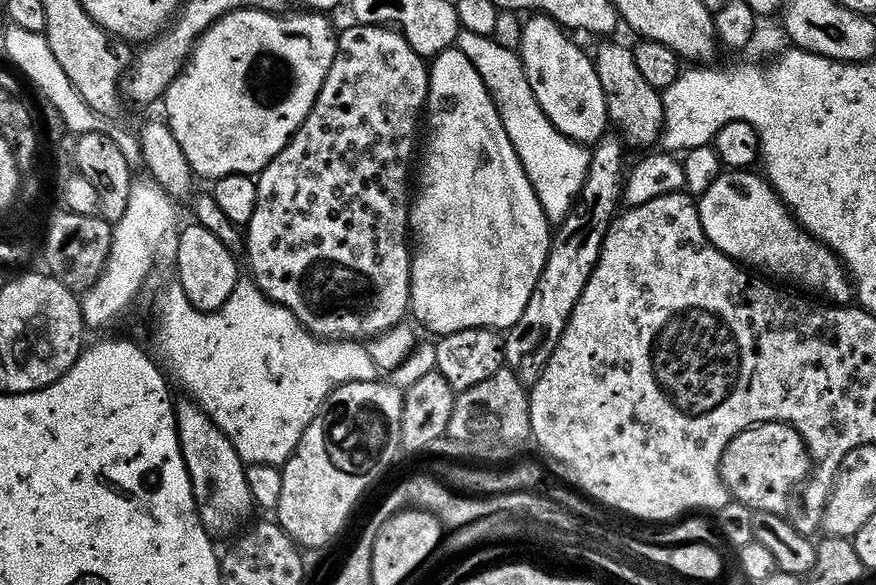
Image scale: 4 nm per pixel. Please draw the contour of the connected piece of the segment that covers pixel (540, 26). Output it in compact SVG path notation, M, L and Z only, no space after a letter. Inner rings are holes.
M536 14L520 36L518 55L524 63L524 73L538 98L538 106L550 118L550 122L566 138L585 146L595 146L609 131L610 121L606 94L602 94L602 82L598 82L598 70L593 57L575 44L573 37L548 16Z

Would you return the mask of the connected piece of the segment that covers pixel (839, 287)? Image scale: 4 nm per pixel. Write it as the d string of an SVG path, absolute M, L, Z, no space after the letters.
M725 171L699 197L700 221L708 241L737 264L777 285L827 298L836 306L847 305L853 299L854 288L839 256L805 232L767 179L754 173Z

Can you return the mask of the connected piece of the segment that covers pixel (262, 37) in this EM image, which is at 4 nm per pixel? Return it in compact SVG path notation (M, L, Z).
M241 10L223 16L209 32L205 32L200 37L200 42L192 49L192 55L188 63L185 64L180 77L170 86L167 96L162 101L162 107L168 111L166 119L172 128L174 138L178 138L178 146L182 146L182 154L186 154L193 173L197 177L205 176L209 182L215 182L227 176L259 177L260 173L266 170L266 166L270 166L270 162L274 162L274 158L278 158L278 154L282 154L284 147L291 142L292 135L306 122L310 110L314 110L314 102L326 82L326 74L330 74L330 66L338 55L338 32L337 29L332 29L332 24L328 21L331 19L327 15L292 15Z

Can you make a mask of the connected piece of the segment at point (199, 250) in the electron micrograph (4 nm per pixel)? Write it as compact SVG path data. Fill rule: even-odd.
M189 223L179 233L174 249L176 256L176 272L178 283L190 301L199 312L217 312L234 294L234 290L242 279L237 253L232 252L210 230L201 224Z

